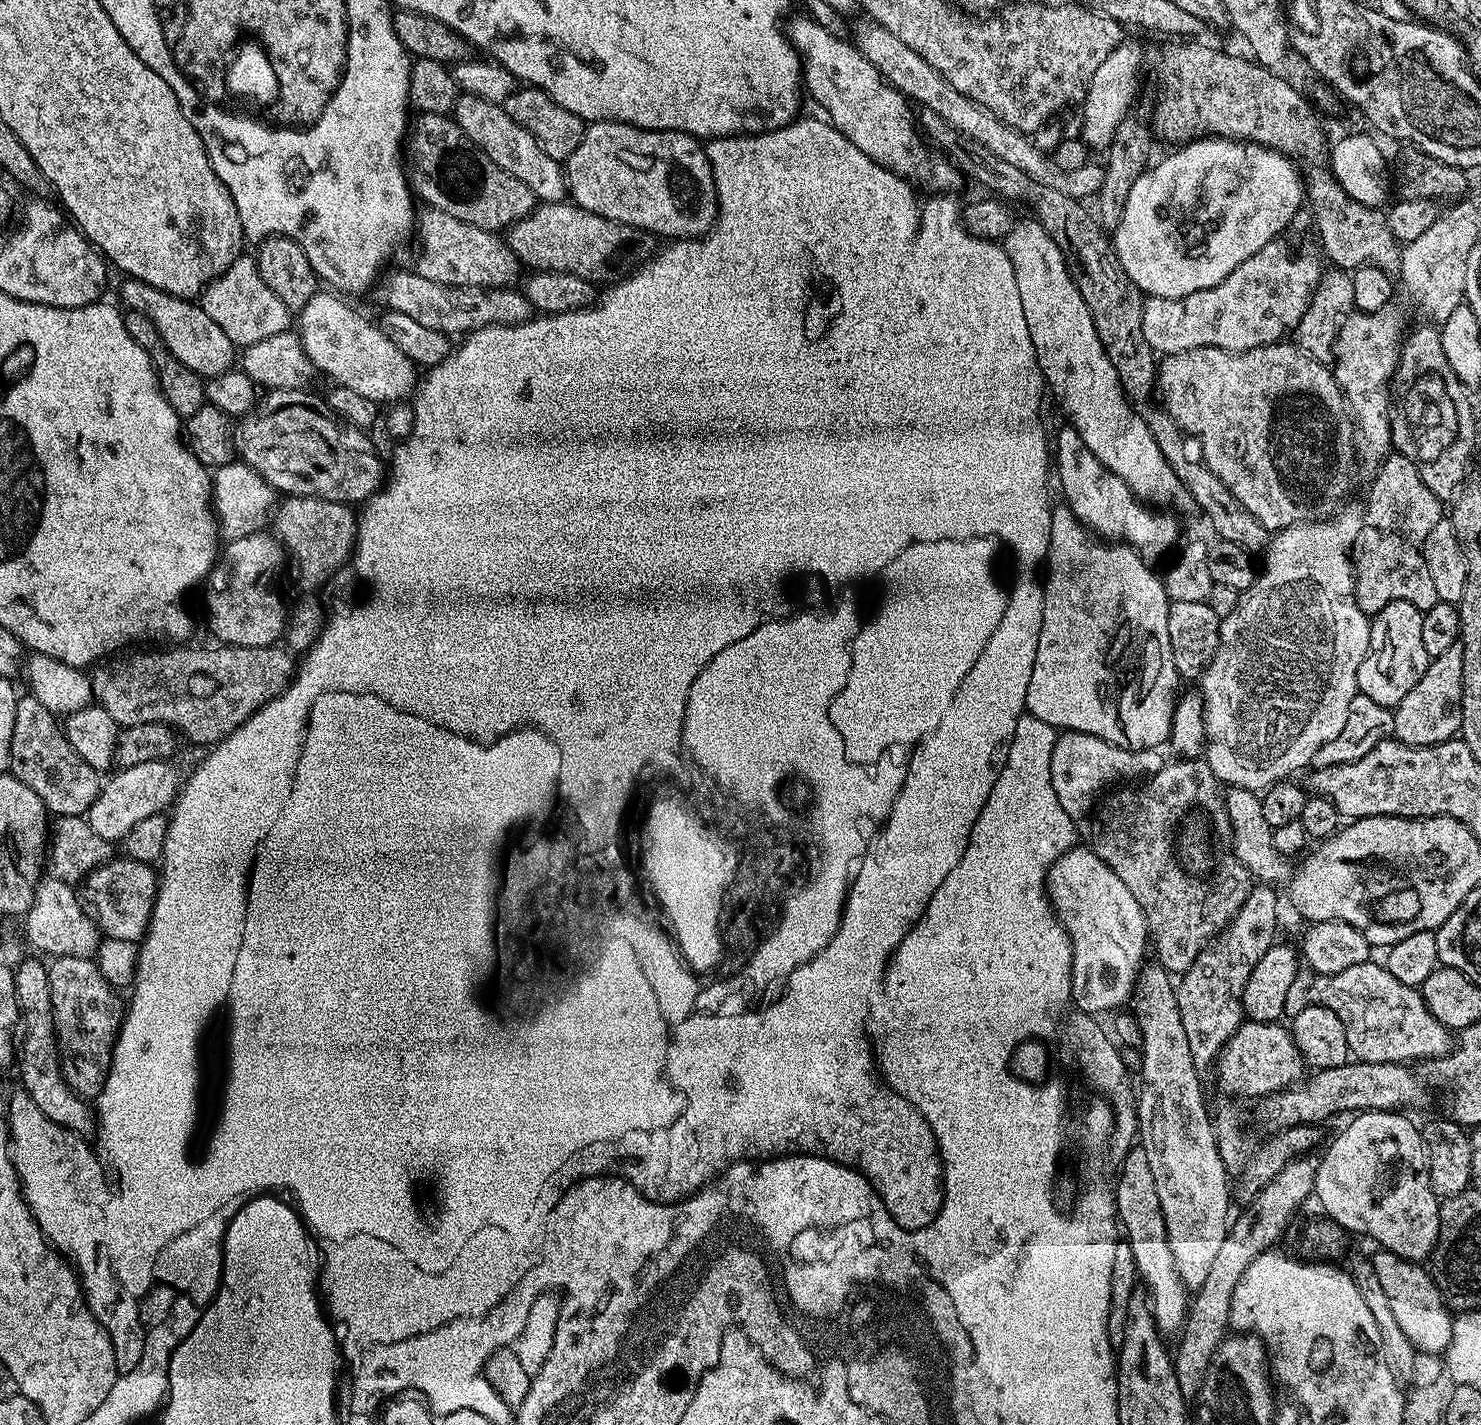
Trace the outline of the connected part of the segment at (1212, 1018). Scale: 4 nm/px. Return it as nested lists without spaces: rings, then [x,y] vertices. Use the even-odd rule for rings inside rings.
[[[1252,886],[1246,902],[1234,914],[1227,928],[1198,954],[1198,958],[1182,973],[1176,988],[1178,1010],[1182,1014],[1182,1030],[1190,1042],[1197,1070],[1211,1069],[1226,1042],[1245,1023],[1244,991],[1246,982],[1258,960],[1277,943],[1276,892],[1272,886]]]

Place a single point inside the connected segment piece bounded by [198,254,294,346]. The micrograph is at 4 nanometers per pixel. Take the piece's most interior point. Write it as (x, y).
(241, 305)

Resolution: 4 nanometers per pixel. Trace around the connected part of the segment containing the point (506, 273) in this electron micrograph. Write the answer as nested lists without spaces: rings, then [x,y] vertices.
[[[428,206],[419,213],[414,229],[414,240],[415,238],[416,264],[414,264],[414,271],[422,278],[430,278],[430,282],[438,282],[446,286],[462,286],[463,288],[506,288],[515,285],[521,279],[521,262],[510,250],[508,241],[503,235],[487,232],[478,226],[470,226],[470,222],[458,222],[458,218],[450,218],[450,214],[437,208]]]

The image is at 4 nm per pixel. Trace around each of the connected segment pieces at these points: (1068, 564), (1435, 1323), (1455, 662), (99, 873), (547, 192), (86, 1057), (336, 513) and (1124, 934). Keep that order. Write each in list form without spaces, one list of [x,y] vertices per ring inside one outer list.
[[[1056,506],[1052,510],[1050,522],[1050,546],[1046,557],[1046,572],[1042,580],[1044,609],[1042,610],[1042,630],[1038,634],[1038,650],[1034,654],[1034,670],[1030,670],[1030,686],[1026,686],[1027,713],[1046,722],[1051,728],[1069,732],[1094,734],[1106,742],[1130,751],[1143,748],[1160,748],[1172,729],[1172,719],[1178,699],[1176,687],[1182,684],[1182,677],[1176,673],[1174,654],[1170,650],[1170,628],[1168,626],[1169,599],[1164,589],[1163,579],[1148,569],[1149,561],[1139,556],[1128,544],[1105,542],[1089,532],[1066,506]]]
[[[1376,1250],[1376,1253],[1370,1256],[1370,1261],[1374,1273],[1378,1274],[1378,1279],[1382,1282],[1383,1291],[1390,1302],[1395,1321],[1416,1351],[1447,1353],[1452,1337],[1454,1316],[1440,1292],[1440,1287],[1433,1280],[1431,1271],[1419,1263],[1383,1250]]]
[[[1459,644],[1450,646],[1446,654],[1429,659],[1426,674],[1418,678],[1414,690],[1396,705],[1392,716],[1395,739],[1402,744],[1441,744],[1459,733],[1462,722],[1462,650]]]
[[[113,858],[98,866],[82,881],[82,900],[90,909],[97,928],[107,938],[143,940],[152,922],[152,907],[156,901],[158,872],[151,863]]]
[[[460,94],[456,97],[454,119],[462,134],[470,138],[470,142],[474,142],[474,146],[486,154],[486,158],[490,158],[490,162],[506,170],[506,174],[514,174],[518,182],[526,182],[537,201],[559,204],[568,196],[568,181],[561,161],[550,158],[550,154],[546,154],[546,150],[534,142],[534,134],[530,134],[530,130],[522,130],[522,126],[518,126],[518,122],[506,114],[503,106],[486,102],[486,98]]]
[[[58,956],[47,965],[49,988],[52,995],[54,1022],[56,1023],[56,1043],[60,1046],[60,1069],[64,1072],[66,1082],[78,1095],[85,1098],[95,1097],[104,1085],[108,1067],[112,1065],[112,1047],[120,1033],[120,1023],[124,1021],[125,1005],[120,1004],[117,989],[109,984],[100,968],[83,956]]]
[[[290,496],[279,501],[270,520],[276,540],[283,545],[287,559],[296,560],[296,572],[308,584],[329,579],[354,551],[357,513],[349,505],[313,496]]]
[[[1077,846],[1071,848],[1068,852],[1063,852],[1062,855],[1053,862],[1051,868],[1048,870],[1046,891],[1048,901],[1052,904],[1052,910],[1060,920],[1060,925],[1064,927],[1068,937],[1072,939],[1072,998],[1075,1007],[1079,1009],[1079,1011],[1093,1014],[1108,1012],[1111,1008],[1114,1008],[1113,1010],[1123,1009],[1125,1005],[1131,1001],[1136,978],[1139,976],[1141,968],[1145,967],[1146,959],[1144,960],[1144,951],[1146,951],[1147,948],[1149,951],[1150,948],[1148,919],[1144,917],[1142,906],[1138,906],[1138,898],[1134,898],[1134,894],[1130,894],[1126,882],[1122,882],[1122,878],[1118,878],[1115,867],[1113,867],[1105,857],[1099,856],[1091,847],[1083,848],[1083,846]]]

